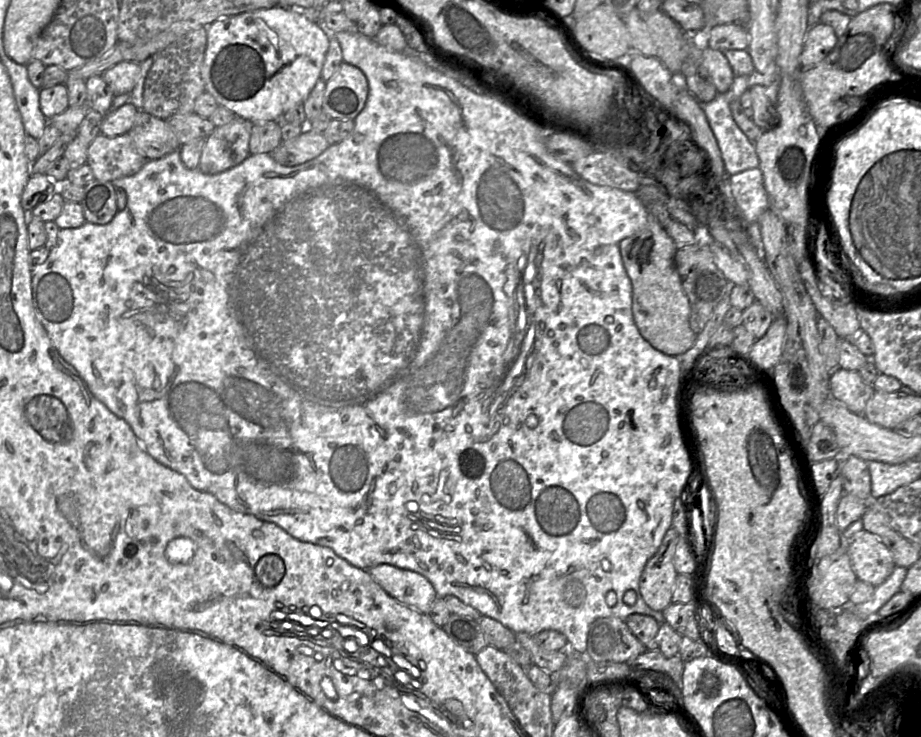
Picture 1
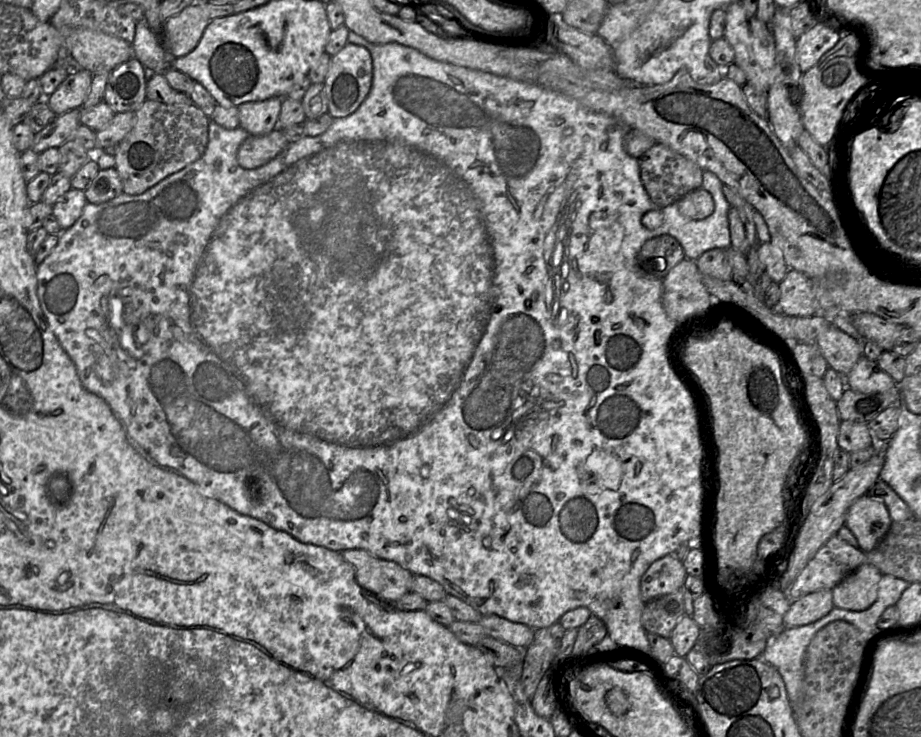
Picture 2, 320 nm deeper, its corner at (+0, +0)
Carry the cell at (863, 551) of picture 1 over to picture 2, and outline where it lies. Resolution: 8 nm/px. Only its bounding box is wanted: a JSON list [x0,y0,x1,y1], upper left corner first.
[845,495,892,552]

